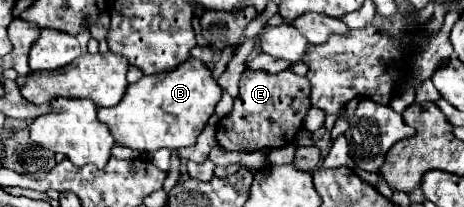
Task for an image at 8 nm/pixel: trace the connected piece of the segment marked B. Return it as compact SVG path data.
M189 58L171 72L143 76L139 82L129 84L117 106L99 110L99 120L109 126L119 146L139 152L155 152L159 148L179 150L195 144L219 98L221 88L211 78L211 70L201 60Z

